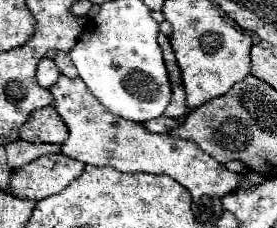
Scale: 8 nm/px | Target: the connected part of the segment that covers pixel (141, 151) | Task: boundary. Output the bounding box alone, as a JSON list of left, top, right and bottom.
[49,74,241,208]

